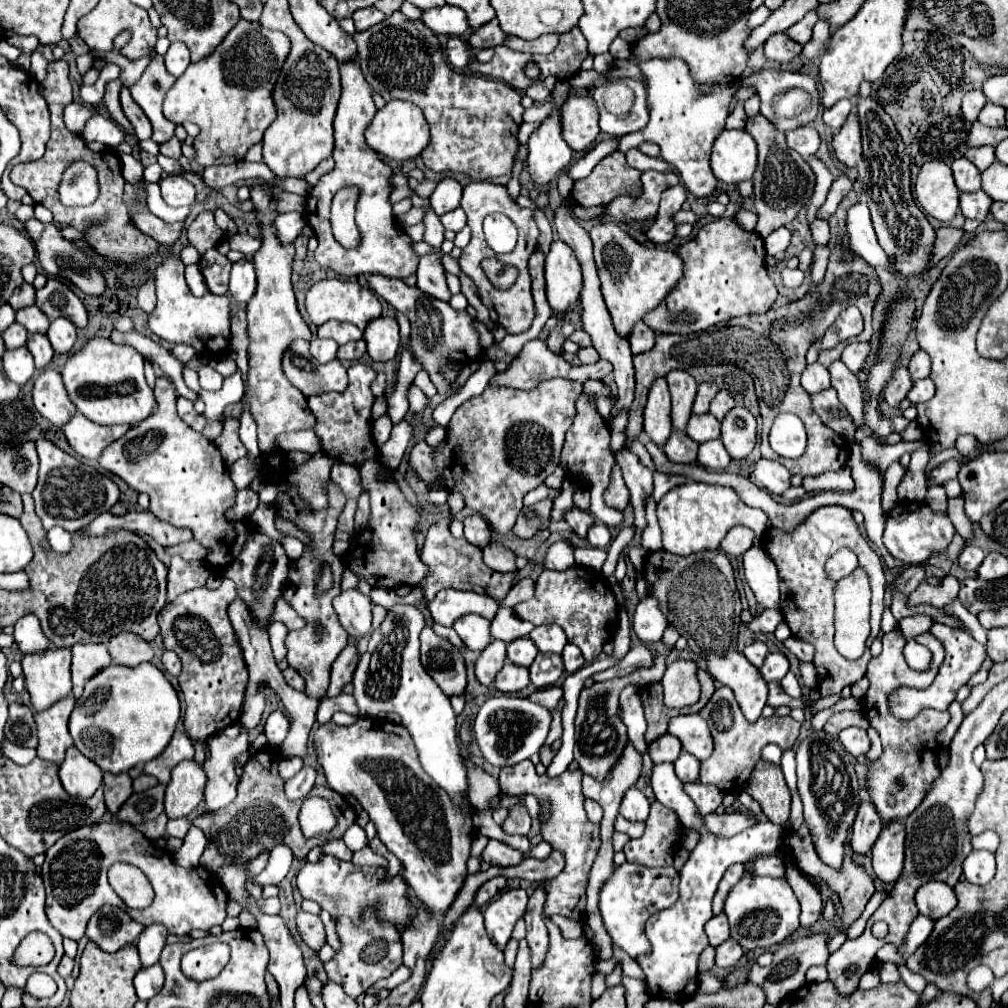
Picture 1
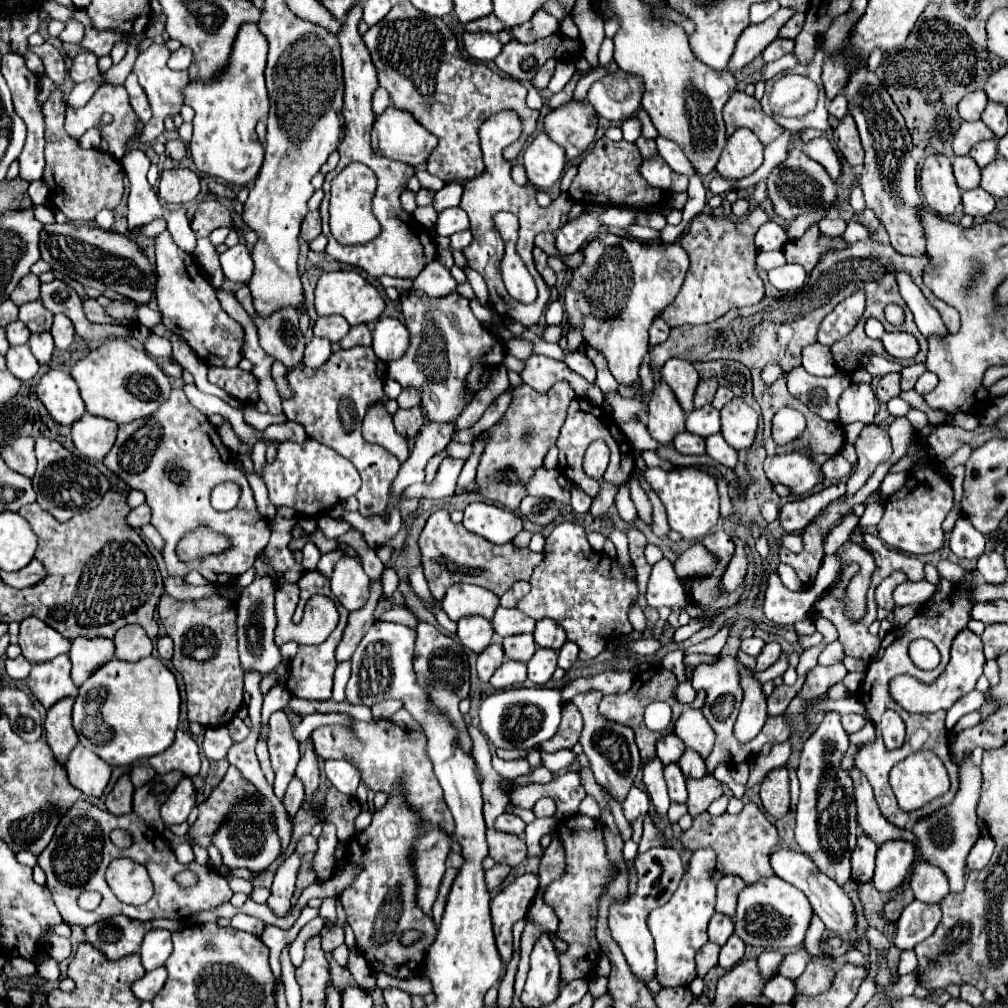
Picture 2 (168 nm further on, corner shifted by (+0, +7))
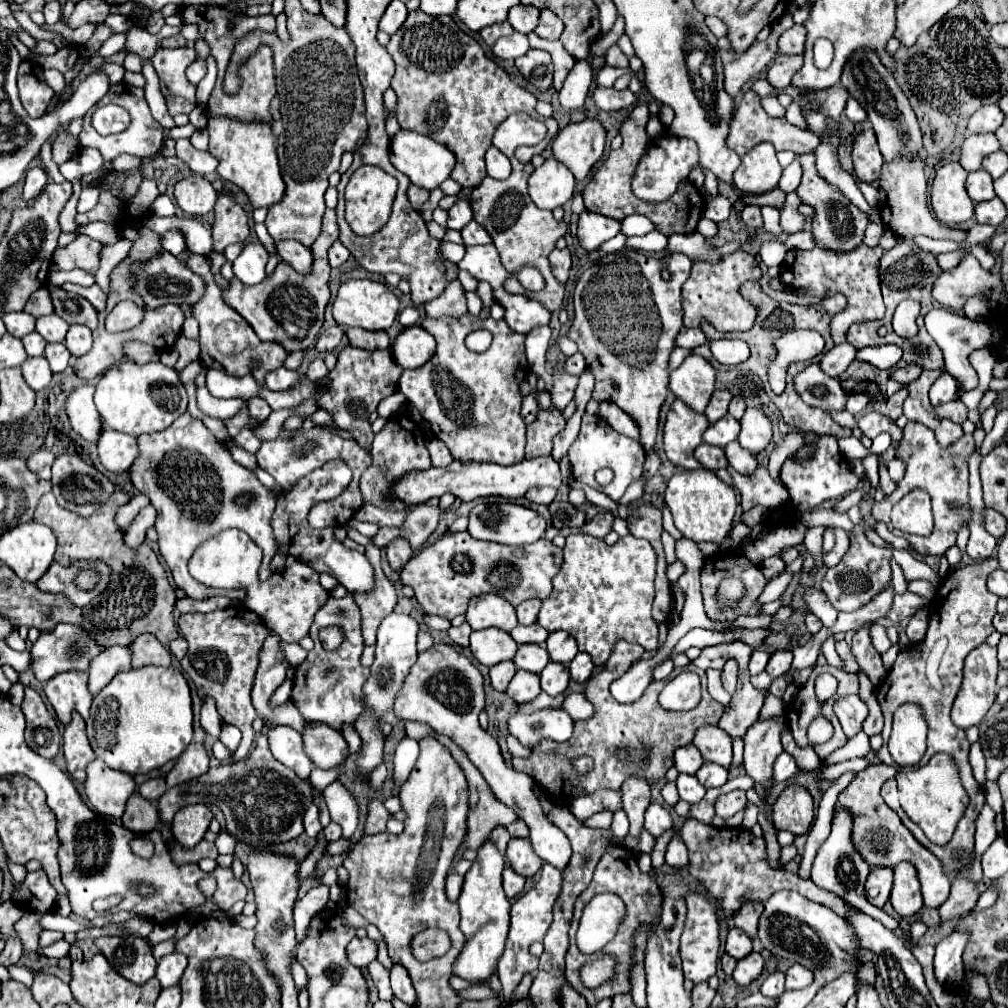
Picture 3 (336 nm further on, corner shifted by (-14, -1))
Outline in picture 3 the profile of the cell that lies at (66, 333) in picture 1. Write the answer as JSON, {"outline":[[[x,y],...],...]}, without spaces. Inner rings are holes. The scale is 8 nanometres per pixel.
{"outline":[[[73,324],[67,332],[67,338],[65,338],[65,346],[67,350],[79,358],[83,354],[87,354],[91,350],[91,330],[87,326],[77,326]]]}

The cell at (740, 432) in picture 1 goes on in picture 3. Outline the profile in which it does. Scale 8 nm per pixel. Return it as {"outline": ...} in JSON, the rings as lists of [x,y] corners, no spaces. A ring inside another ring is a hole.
{"outline":[[[747,408],[741,418],[739,444],[749,452],[759,454],[767,448],[769,442],[771,442],[771,420],[763,414],[763,410]]]}

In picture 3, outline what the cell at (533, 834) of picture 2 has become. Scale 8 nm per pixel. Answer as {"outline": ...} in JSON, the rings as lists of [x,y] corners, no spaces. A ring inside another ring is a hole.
{"outline":[[[543,864],[541,880],[529,892],[519,896],[511,906],[511,930],[509,930],[509,936],[507,936],[503,956],[499,958],[499,964],[497,964],[497,974],[499,974],[499,980],[503,984],[503,998],[507,1002],[511,1002],[511,994],[517,988],[517,984],[521,982],[521,978],[527,972],[537,970],[539,958],[535,958],[529,952],[529,946],[537,940],[543,940],[545,932],[549,930],[551,918],[553,918],[553,904],[555,904],[555,898],[557,898],[559,890],[561,890],[561,872],[553,866],[549,866],[549,864]]]}

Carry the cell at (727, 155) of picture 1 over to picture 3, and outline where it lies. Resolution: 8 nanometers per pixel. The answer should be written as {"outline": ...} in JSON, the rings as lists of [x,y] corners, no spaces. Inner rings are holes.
{"outline":[[[763,142],[743,156],[739,168],[733,174],[733,182],[741,192],[765,194],[777,188],[781,172],[783,168],[777,162],[775,148]]]}

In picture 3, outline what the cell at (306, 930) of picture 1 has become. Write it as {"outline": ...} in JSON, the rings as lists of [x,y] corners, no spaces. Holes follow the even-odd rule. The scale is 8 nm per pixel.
{"outline":[[[353,938],[347,946],[347,954],[351,964],[365,968],[369,962],[377,958],[377,942],[371,938]]]}

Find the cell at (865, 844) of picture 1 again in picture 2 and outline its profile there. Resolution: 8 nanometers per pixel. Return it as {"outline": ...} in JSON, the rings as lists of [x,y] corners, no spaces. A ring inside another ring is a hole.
{"outline":[[[861,834],[861,836],[857,838],[857,846],[855,846],[853,856],[851,856],[851,864],[853,864],[851,878],[853,878],[853,880],[865,882],[865,880],[871,880],[871,878],[873,878],[875,852],[877,852],[877,844],[875,844],[869,836]]]}

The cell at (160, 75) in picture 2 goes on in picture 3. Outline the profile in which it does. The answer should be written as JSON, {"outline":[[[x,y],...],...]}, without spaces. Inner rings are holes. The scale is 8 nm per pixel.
{"outline":[[[163,48],[157,50],[151,58],[153,68],[157,70],[157,76],[161,80],[161,90],[167,100],[169,114],[189,114],[197,102],[195,102],[195,86],[187,80],[185,70],[187,66],[197,58],[195,48]]]}

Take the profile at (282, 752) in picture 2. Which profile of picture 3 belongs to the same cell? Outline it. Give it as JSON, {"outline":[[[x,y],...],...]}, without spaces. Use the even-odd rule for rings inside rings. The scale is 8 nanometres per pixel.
{"outline":[[[279,726],[279,728],[273,728],[267,732],[267,742],[269,742],[271,754],[279,762],[283,762],[291,770],[295,770],[301,778],[309,778],[313,764],[303,754],[303,740],[301,740],[299,732],[291,730],[289,726]]]}

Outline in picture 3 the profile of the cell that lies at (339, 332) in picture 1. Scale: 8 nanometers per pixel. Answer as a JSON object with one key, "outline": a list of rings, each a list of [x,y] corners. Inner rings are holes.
{"outline":[[[333,326],[333,328],[327,328],[319,334],[317,342],[315,342],[315,348],[317,352],[325,354],[325,352],[331,352],[339,342],[341,342],[341,336],[343,336],[343,328],[341,326]]]}

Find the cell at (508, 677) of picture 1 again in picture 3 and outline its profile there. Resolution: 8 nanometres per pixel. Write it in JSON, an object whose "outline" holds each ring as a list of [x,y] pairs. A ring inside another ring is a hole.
{"outline":[[[517,670],[517,674],[513,676],[513,680],[511,680],[509,688],[507,688],[507,694],[515,702],[519,702],[519,704],[535,700],[541,694],[539,674],[531,674],[531,672],[525,672],[525,670]]]}

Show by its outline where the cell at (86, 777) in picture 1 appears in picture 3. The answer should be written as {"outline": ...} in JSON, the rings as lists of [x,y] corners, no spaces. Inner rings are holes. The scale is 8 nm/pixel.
{"outline":[[[99,758],[87,766],[85,792],[95,812],[111,818],[121,818],[125,812],[125,802],[135,790],[137,784],[131,774],[119,774]]]}

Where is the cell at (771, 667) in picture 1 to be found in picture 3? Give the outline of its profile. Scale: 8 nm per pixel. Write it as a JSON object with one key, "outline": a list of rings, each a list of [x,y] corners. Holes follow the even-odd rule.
{"outline":[[[791,650],[773,652],[771,658],[769,658],[769,664],[767,664],[767,674],[773,676],[773,678],[787,674],[791,670],[791,660],[793,660],[793,652]]]}

